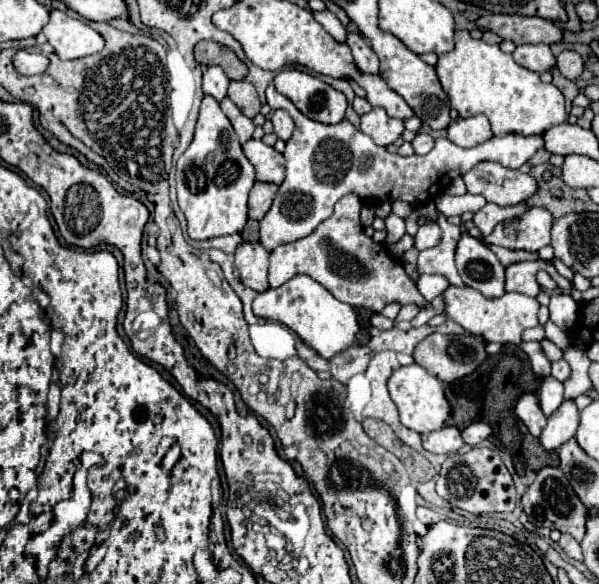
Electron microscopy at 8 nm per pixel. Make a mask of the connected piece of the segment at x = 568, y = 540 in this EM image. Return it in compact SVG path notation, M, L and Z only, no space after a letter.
M561 534L559 546L563 548L563 552L565 552L569 558L573 558L573 560L583 560L581 546L579 546L579 542L577 542L571 534Z

